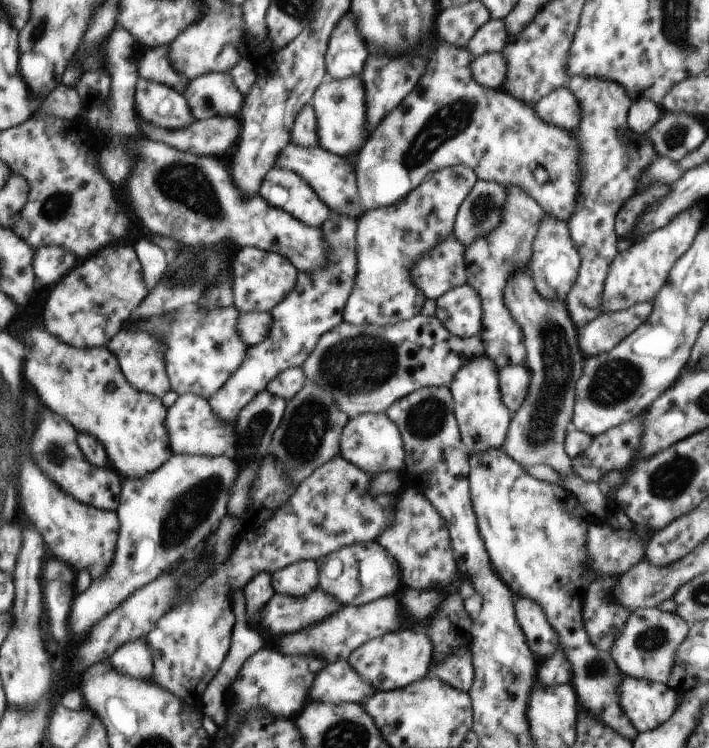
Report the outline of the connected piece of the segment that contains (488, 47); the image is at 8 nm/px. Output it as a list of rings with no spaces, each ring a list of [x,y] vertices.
[[[491,19],[486,22],[469,41],[468,50],[472,56],[501,52],[509,34],[502,19]]]

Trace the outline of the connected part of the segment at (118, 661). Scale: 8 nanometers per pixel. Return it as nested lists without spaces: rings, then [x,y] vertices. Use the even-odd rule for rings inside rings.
[[[144,638],[130,642],[130,646],[122,646],[122,650],[118,650],[114,658],[110,658],[110,664],[120,674],[140,680],[152,678],[152,650]]]

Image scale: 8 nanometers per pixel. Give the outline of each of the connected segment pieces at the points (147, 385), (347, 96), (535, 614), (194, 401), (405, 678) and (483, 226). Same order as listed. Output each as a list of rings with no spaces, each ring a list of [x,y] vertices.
[[[121,330],[106,348],[117,359],[121,372],[125,378],[130,378],[130,384],[136,390],[144,390],[146,393],[156,395],[160,400],[172,390],[168,364],[165,362],[165,347],[157,337],[141,331]]]
[[[360,78],[343,80],[327,79],[320,84],[314,94],[312,106],[318,120],[318,144],[337,156],[358,154],[366,140],[366,106],[364,106],[364,86]]]
[[[518,598],[514,608],[516,608],[516,620],[534,656],[540,658],[550,656],[558,648],[558,636],[548,624],[544,610],[528,598]]]
[[[187,393],[168,408],[165,428],[169,434],[169,448],[173,455],[208,456],[222,455],[226,450],[235,450],[235,422],[226,423],[216,417],[211,410],[209,400],[201,395]]]
[[[392,632],[382,638],[374,638],[350,654],[350,666],[364,678],[376,691],[396,691],[404,689],[415,681],[428,677],[433,660],[433,645],[424,632]]]
[[[478,179],[468,197],[459,207],[453,236],[465,248],[478,238],[486,237],[503,220],[503,207],[508,197],[507,188],[493,181]]]

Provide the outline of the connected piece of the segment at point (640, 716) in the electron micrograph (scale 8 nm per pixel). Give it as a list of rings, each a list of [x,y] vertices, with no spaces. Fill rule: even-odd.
[[[622,675],[617,686],[618,702],[622,712],[638,732],[652,730],[666,722],[676,706],[674,685],[636,679]]]

